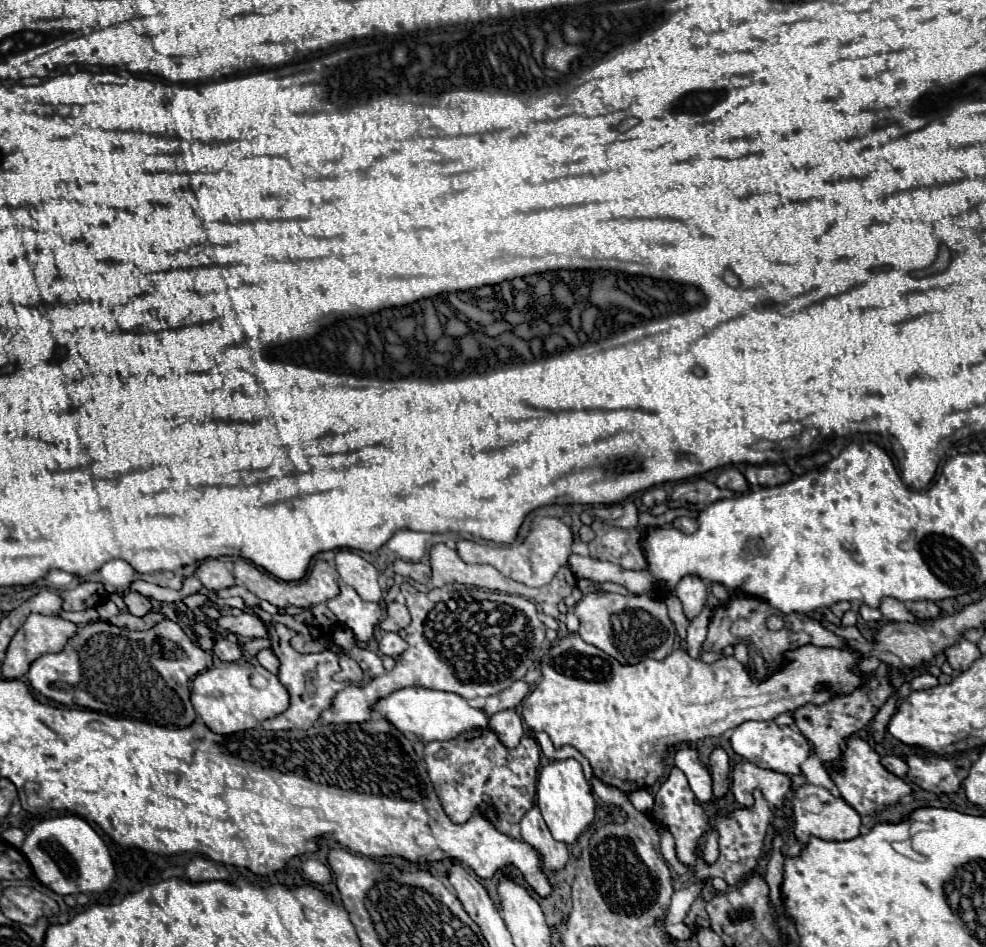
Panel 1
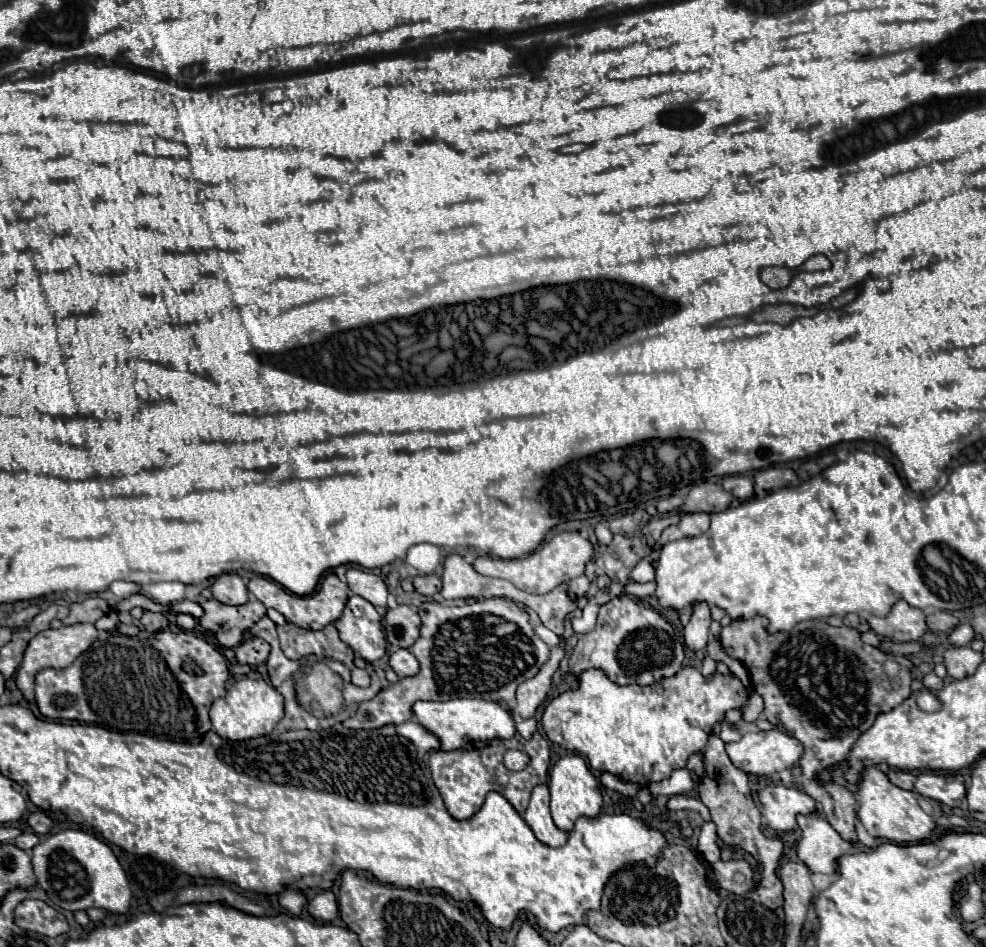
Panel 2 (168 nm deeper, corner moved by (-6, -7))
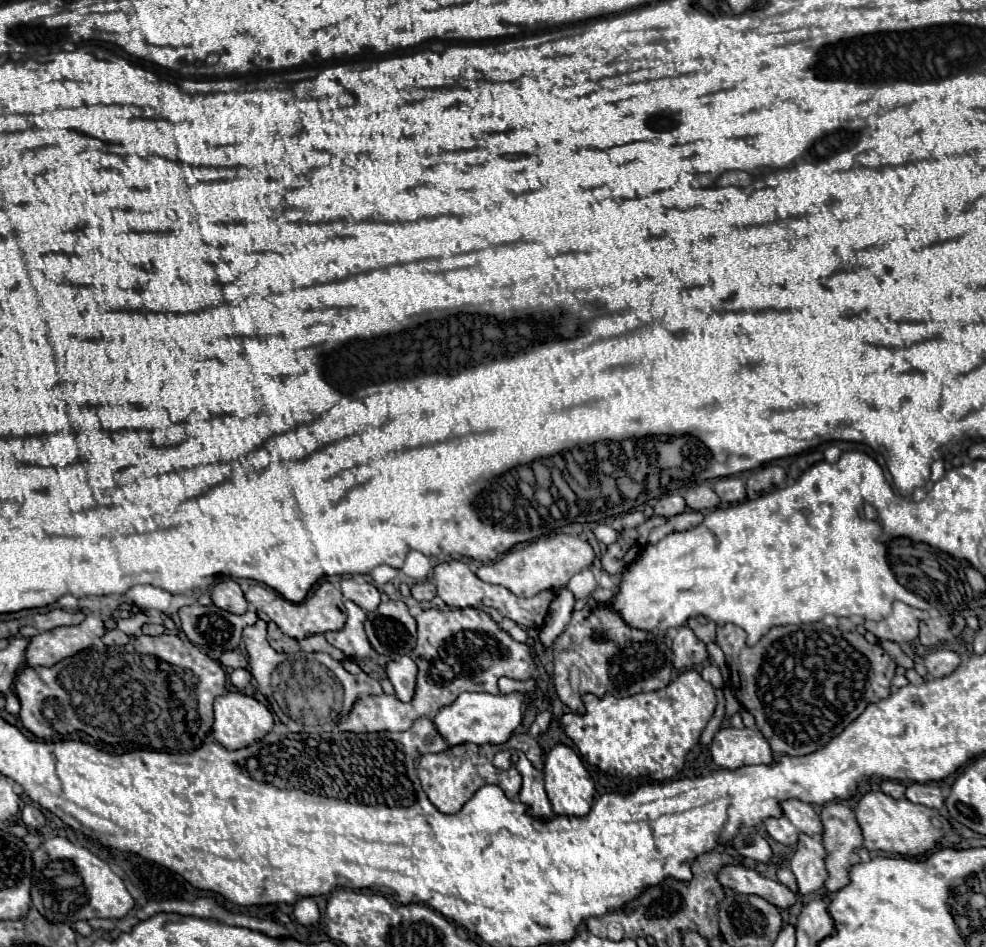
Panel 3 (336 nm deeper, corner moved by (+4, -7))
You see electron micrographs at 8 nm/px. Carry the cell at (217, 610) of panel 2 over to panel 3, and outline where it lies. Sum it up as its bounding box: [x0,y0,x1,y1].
[178,603,258,653]

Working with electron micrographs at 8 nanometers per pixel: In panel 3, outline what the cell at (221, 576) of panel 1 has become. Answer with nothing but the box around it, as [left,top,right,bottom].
[212,579,248,615]

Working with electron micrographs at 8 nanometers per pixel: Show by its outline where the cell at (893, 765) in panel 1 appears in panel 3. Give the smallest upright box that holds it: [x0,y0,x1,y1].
[880,781,906,799]

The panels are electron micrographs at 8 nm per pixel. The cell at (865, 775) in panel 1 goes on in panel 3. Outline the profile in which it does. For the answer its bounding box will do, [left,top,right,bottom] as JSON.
[856,791,952,857]

